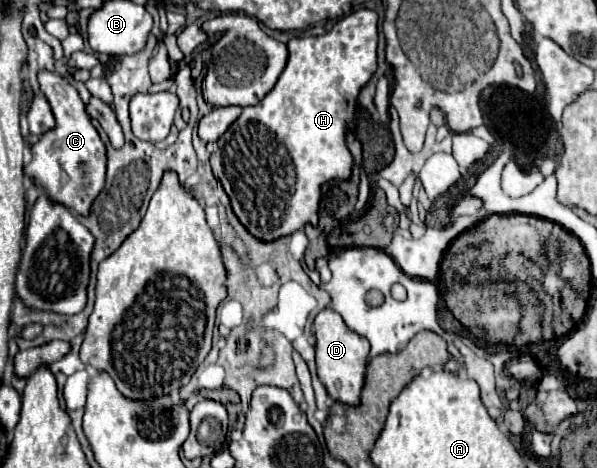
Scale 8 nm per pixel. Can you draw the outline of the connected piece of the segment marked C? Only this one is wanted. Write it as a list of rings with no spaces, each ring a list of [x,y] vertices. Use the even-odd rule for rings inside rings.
[[[40,71],[38,81],[42,93],[46,95],[52,107],[56,127],[44,133],[36,143],[32,143],[30,147],[32,161],[24,165],[24,175],[50,201],[56,201],[88,217],[92,203],[100,195],[106,181],[106,145],[102,143],[98,131],[90,123],[90,117],[84,109],[84,101],[70,83],[66,83],[62,77],[50,71]]]

